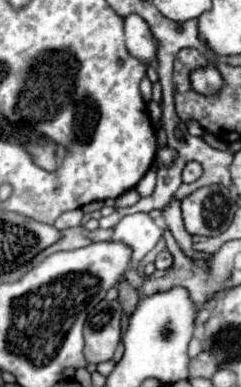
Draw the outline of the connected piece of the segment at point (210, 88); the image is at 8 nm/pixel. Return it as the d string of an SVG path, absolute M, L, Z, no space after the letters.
M214 65L196 69L196 71L190 75L190 81L192 81L192 87L194 87L198 93L202 93L202 95L214 95L214 93L218 93L220 87L222 87L222 75L220 75L220 71L218 71Z

